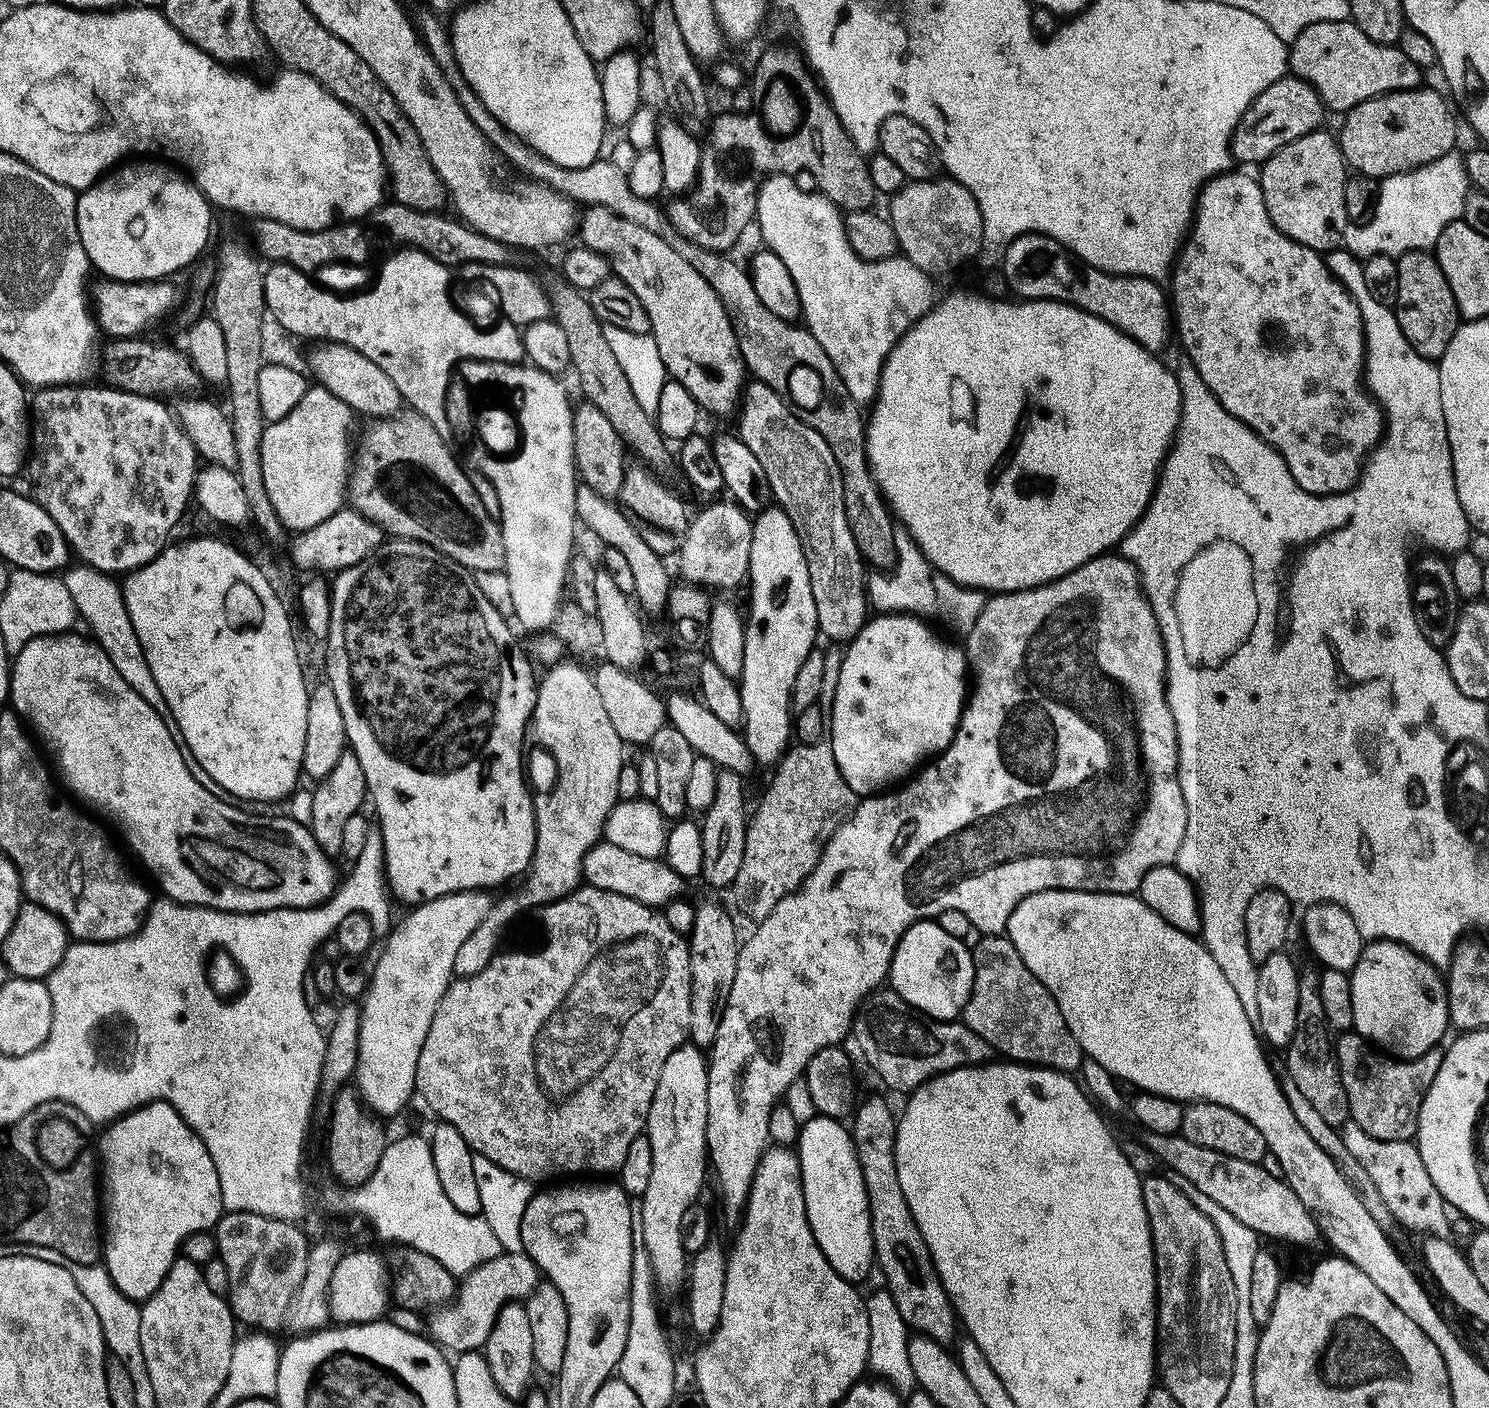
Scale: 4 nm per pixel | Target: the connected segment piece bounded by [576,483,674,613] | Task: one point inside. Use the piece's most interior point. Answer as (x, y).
(605, 518)

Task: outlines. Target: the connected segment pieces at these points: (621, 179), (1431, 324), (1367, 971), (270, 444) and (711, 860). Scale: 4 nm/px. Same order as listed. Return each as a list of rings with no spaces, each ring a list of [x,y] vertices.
[[[510,156],[510,158],[505,158],[503,163],[509,169],[519,173],[521,177],[535,180],[538,184],[550,186],[564,196],[571,197],[574,202],[579,202],[581,205],[605,207],[606,210],[613,211],[614,214],[626,218],[627,221],[636,222],[638,225],[646,227],[647,230],[656,233],[664,234],[669,231],[670,225],[667,215],[662,211],[662,208],[659,208],[659,203],[640,198],[638,194],[634,194],[630,190],[630,182],[626,173],[618,170],[618,166],[614,166],[611,159],[598,158],[590,166],[582,166],[581,168],[558,166],[554,162],[547,160],[545,156],[534,160],[534,162],[516,162],[516,158]]]
[[[1419,248],[1403,252],[1395,257],[1395,261],[1398,266],[1398,294],[1394,311],[1398,326],[1406,342],[1410,342],[1422,358],[1439,361],[1440,356],[1446,354],[1446,346],[1450,346],[1450,338],[1454,338],[1462,323],[1458,302],[1454,302],[1454,290],[1450,290],[1450,282],[1446,282],[1446,274],[1442,274],[1442,266],[1438,266],[1431,251]]]
[[[1373,940],[1365,943],[1362,954],[1358,958],[1358,962],[1353,966],[1350,973],[1350,1002],[1354,1006],[1354,1018],[1352,1019],[1352,1028],[1359,1036],[1363,1036],[1369,1044],[1377,1049],[1383,1050],[1385,1053],[1391,1054],[1393,1057],[1401,1060],[1418,1060],[1424,1056],[1431,1048],[1437,1047],[1441,1043],[1447,1032],[1450,1032],[1450,1021],[1448,1018],[1448,986],[1445,977],[1442,975],[1441,969],[1429,962],[1426,958],[1422,958],[1414,950],[1410,950],[1405,944],[1399,944],[1393,940]]]
[[[309,386],[302,394],[302,402],[282,418],[265,423],[260,439],[262,458],[262,482],[266,482],[266,494],[274,502],[274,510],[285,529],[293,533],[305,532],[318,522],[326,522],[346,504],[346,493],[350,479],[350,465],[354,459],[354,436],[352,440],[352,419],[354,413],[342,398],[330,394],[330,390]]]
[[[717,771],[717,785],[714,800],[709,808],[702,812],[699,821],[702,834],[702,870],[700,876],[712,888],[729,888],[735,885],[738,870],[742,870],[744,851],[746,850],[746,834],[748,833],[749,813],[744,813],[745,777],[737,772]]]

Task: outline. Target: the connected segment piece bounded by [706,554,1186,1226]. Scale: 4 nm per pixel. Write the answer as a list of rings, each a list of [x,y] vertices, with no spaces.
[[[1122,554],[1095,556],[1090,562],[1078,566],[1078,570],[1038,588],[992,594],[985,599],[978,622],[974,622],[971,631],[966,634],[966,655],[970,661],[971,675],[976,675],[976,681],[971,681],[970,695],[953,740],[935,759],[919,769],[920,776],[913,775],[895,790],[863,797],[844,825],[828,839],[824,853],[804,883],[795,892],[782,898],[782,902],[770,910],[766,919],[755,925],[756,929],[749,934],[748,940],[746,936],[741,943],[738,970],[734,972],[734,986],[730,989],[730,1002],[726,1002],[722,1022],[718,1022],[718,1038],[714,1038],[710,1049],[706,1090],[706,1142],[710,1176],[716,1179],[716,1192],[720,1195],[720,1208],[724,1211],[726,1223],[739,1225],[743,1217],[756,1167],[770,1144],[770,1114],[785,1099],[787,1088],[803,1077],[810,1058],[814,1058],[818,1050],[837,1047],[841,1043],[840,1039],[851,1033],[860,1005],[883,985],[880,983],[888,980],[892,956],[910,926],[920,920],[937,918],[944,910],[960,910],[966,914],[977,933],[999,936],[1007,929],[1010,914],[1014,914],[1014,906],[1018,906],[1022,898],[1030,898],[1030,894],[1046,890],[1132,894],[1139,889],[1140,879],[1147,872],[1175,861],[1186,834],[1186,802],[1182,798],[1180,785],[1180,747],[1176,723],[1168,705],[1168,663],[1160,624],[1148,595],[1140,586],[1138,570]]]

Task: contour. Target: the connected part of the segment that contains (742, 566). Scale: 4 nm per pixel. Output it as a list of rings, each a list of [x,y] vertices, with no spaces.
[[[723,498],[712,501],[688,522],[686,538],[680,544],[678,559],[683,579],[693,586],[712,588],[736,588],[748,580],[750,566],[750,542],[753,517],[735,500]]]

